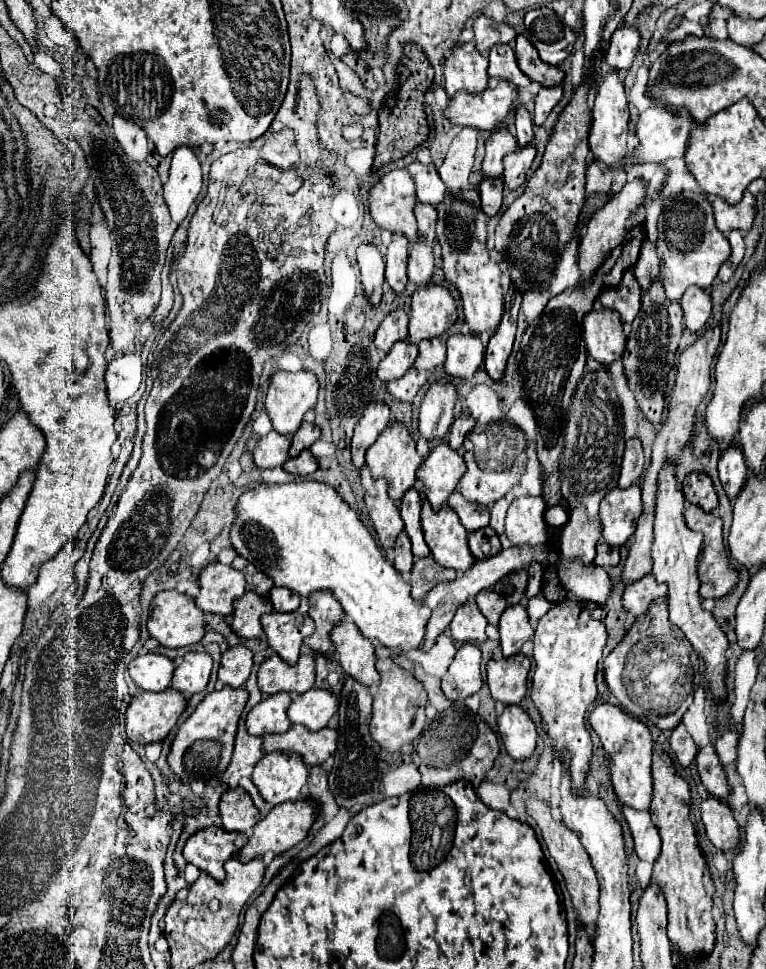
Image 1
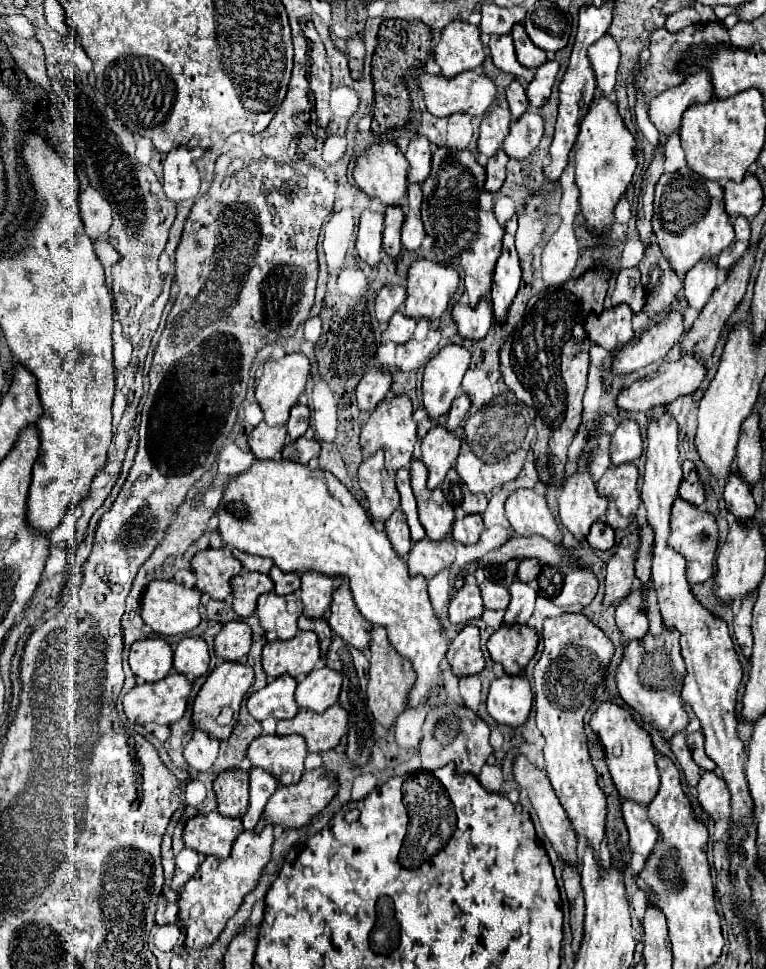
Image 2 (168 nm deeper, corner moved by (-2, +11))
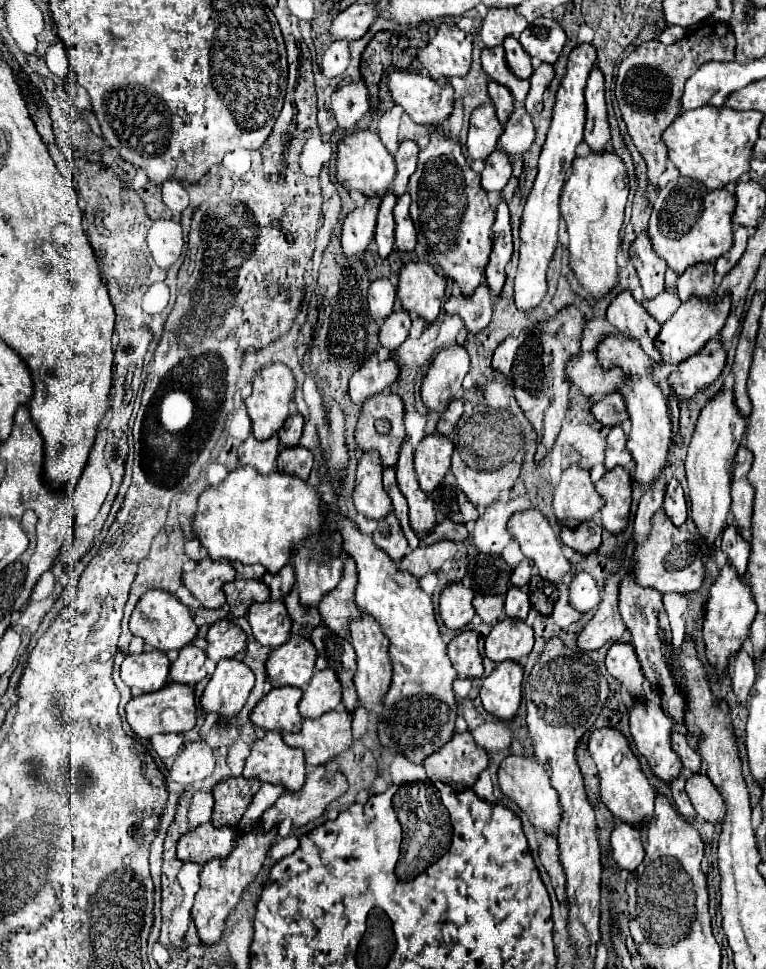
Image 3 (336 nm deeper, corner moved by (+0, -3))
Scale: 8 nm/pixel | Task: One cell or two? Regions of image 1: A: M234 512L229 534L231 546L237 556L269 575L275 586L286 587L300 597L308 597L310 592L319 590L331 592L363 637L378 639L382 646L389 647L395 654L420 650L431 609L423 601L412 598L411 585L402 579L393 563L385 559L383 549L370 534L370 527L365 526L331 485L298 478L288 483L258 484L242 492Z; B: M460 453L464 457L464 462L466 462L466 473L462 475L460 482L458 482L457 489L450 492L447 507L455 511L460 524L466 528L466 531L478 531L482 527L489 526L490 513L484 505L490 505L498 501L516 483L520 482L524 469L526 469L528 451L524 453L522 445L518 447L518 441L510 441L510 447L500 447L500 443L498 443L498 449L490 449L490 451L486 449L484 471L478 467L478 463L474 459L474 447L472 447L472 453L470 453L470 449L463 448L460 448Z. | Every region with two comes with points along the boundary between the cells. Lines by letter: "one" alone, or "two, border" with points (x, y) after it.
A: one
B: two, border (458, 487), (459, 491), (468, 500), (483, 505)

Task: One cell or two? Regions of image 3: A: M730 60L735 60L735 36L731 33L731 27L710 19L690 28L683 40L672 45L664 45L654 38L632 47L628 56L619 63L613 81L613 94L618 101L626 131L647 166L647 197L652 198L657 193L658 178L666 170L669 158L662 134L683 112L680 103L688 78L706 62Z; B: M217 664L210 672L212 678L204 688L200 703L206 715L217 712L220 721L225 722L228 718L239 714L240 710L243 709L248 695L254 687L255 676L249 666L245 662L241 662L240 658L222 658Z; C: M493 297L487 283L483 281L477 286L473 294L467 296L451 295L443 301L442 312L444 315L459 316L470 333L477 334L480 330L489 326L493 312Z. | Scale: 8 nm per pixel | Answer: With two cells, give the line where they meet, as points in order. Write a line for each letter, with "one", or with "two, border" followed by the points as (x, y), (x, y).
A: one
B: one
C: one

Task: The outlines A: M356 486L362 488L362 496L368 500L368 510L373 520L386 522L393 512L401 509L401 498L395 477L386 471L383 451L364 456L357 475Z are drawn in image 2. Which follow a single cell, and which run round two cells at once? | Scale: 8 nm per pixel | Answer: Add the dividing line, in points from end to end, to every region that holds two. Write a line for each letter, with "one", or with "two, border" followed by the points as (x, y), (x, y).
A: one

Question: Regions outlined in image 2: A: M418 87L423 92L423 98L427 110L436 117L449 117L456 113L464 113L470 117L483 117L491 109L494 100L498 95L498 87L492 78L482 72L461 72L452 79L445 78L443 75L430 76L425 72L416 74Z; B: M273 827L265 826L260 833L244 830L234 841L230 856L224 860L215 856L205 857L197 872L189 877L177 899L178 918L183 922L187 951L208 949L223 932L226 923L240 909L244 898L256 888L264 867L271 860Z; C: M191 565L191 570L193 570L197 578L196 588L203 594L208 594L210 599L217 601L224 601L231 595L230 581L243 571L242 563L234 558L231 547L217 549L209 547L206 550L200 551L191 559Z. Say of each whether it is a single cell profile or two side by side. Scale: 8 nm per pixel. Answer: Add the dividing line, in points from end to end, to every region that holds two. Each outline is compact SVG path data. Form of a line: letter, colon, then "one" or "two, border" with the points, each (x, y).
A: one
B: one
C: one

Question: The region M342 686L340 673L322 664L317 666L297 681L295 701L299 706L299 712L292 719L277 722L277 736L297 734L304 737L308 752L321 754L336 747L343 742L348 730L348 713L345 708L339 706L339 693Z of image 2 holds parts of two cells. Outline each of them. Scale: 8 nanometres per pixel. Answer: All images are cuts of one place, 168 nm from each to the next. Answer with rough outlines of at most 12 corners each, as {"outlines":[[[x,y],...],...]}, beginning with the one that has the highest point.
{"outlines":[[[322,664],[297,681],[299,709],[339,703],[340,673]],[[301,708],[280,720],[277,736],[303,736],[321,754],[343,742],[348,713]]]}

